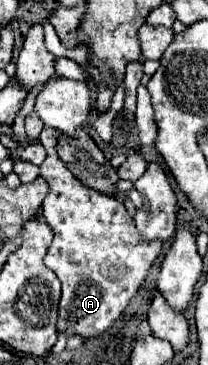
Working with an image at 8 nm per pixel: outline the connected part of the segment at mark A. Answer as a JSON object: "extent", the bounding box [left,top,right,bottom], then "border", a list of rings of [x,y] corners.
{"extent":[39,127,163,339],"border":[[[49,127],[39,135],[39,143],[47,151],[47,159],[39,169],[41,177],[49,183],[43,217],[55,235],[45,255],[45,265],[61,281],[57,329],[67,335],[77,333],[83,339],[91,339],[121,317],[133,295],[145,283],[151,265],[161,255],[163,241],[143,241],[121,201],[85,187],[59,159],[55,149],[59,137],[61,131]]]}

